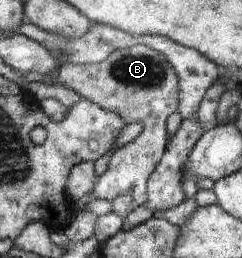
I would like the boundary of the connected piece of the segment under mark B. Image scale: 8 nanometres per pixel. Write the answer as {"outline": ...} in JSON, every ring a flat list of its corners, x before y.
{"outline":[[137,44,115,50,99,63,61,63,54,81,54,84,75,90,81,99,119,114,125,122,137,122,143,126,137,139,113,152,107,171,99,177,95,189,86,198,89,201,113,201,118,195,129,194,138,206,145,206,149,176,164,154,169,139,167,118,180,107,180,84,175,67,164,54,153,51,148,45]]}

